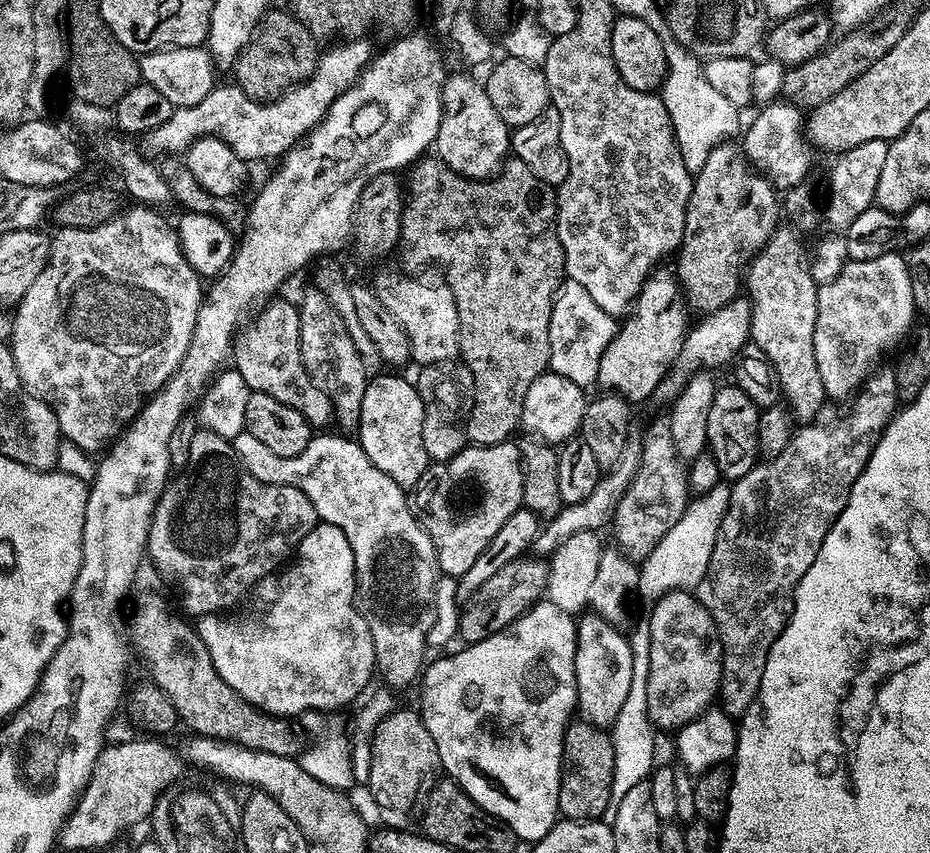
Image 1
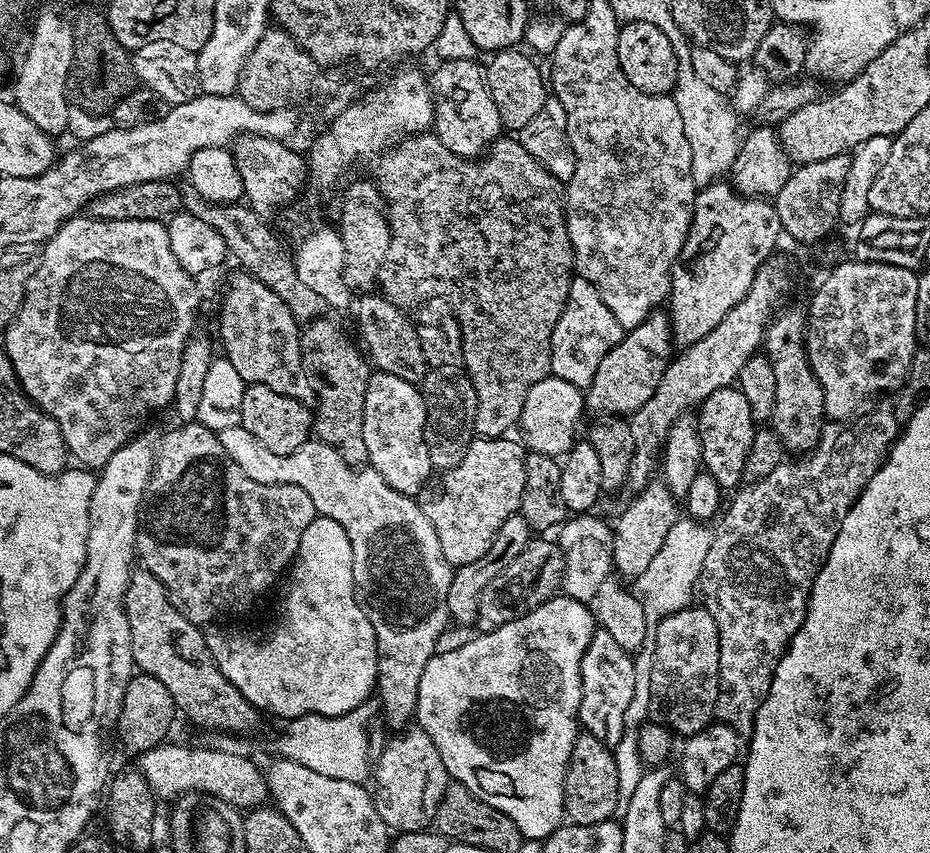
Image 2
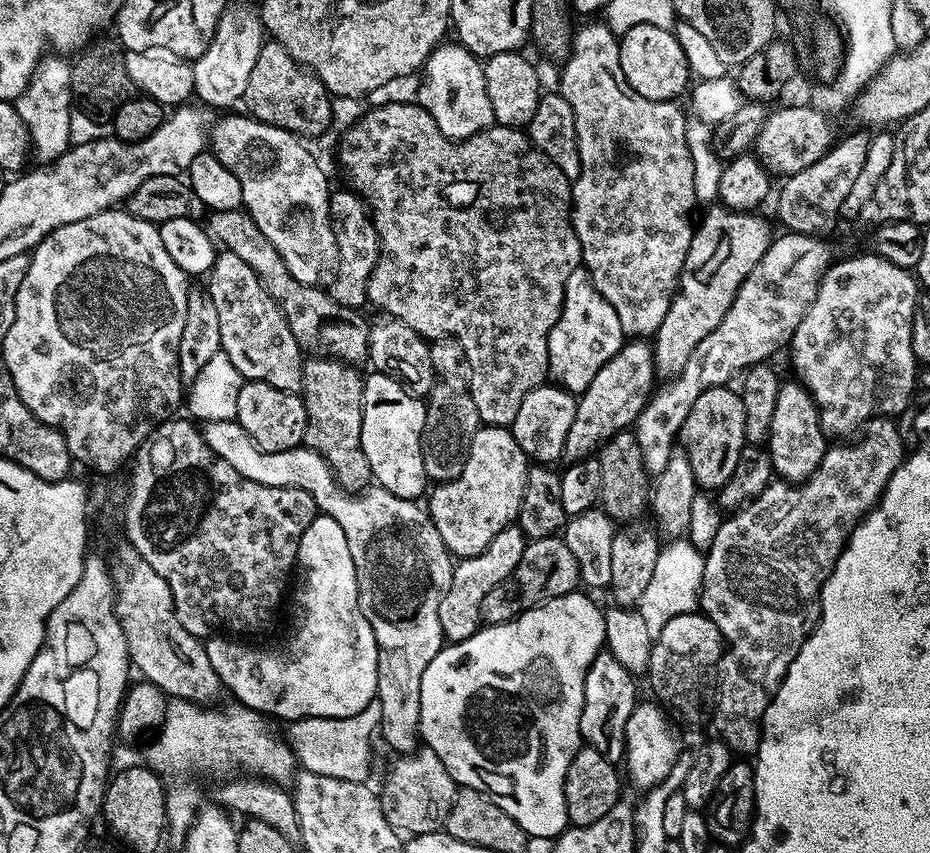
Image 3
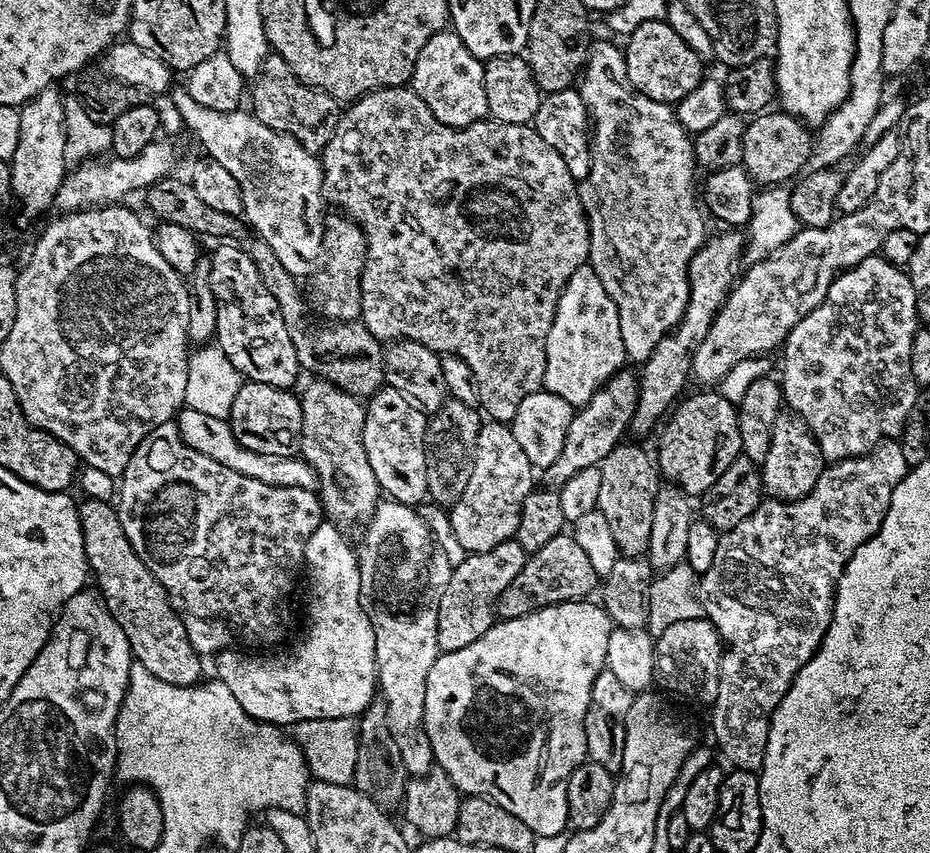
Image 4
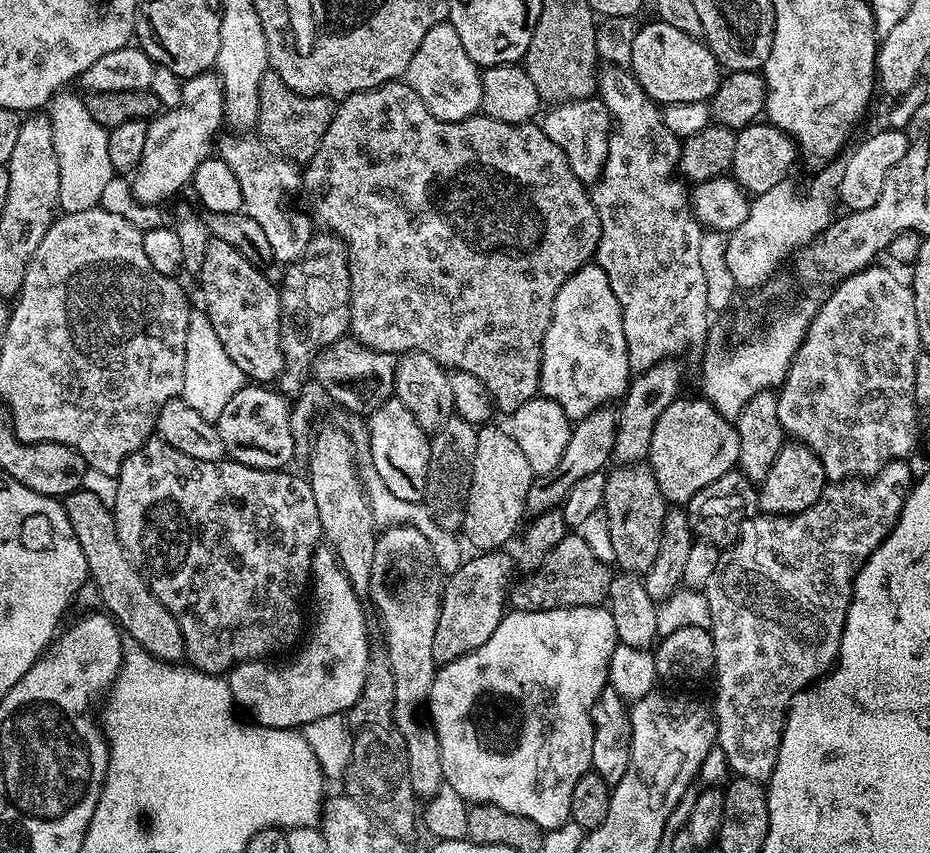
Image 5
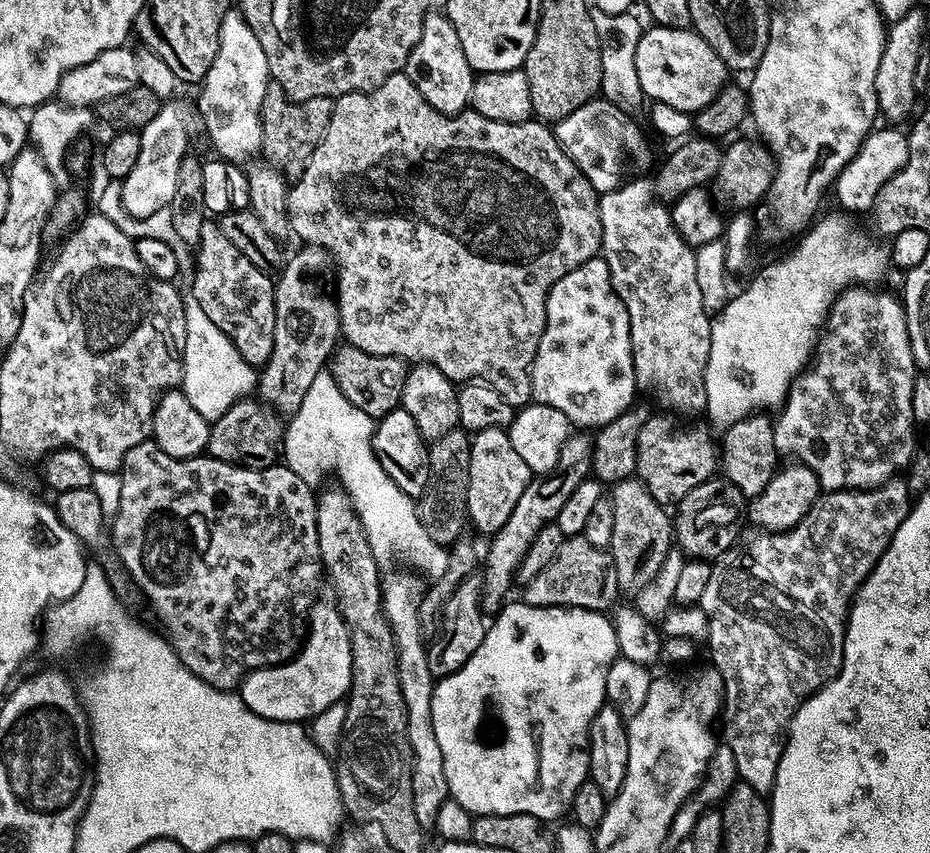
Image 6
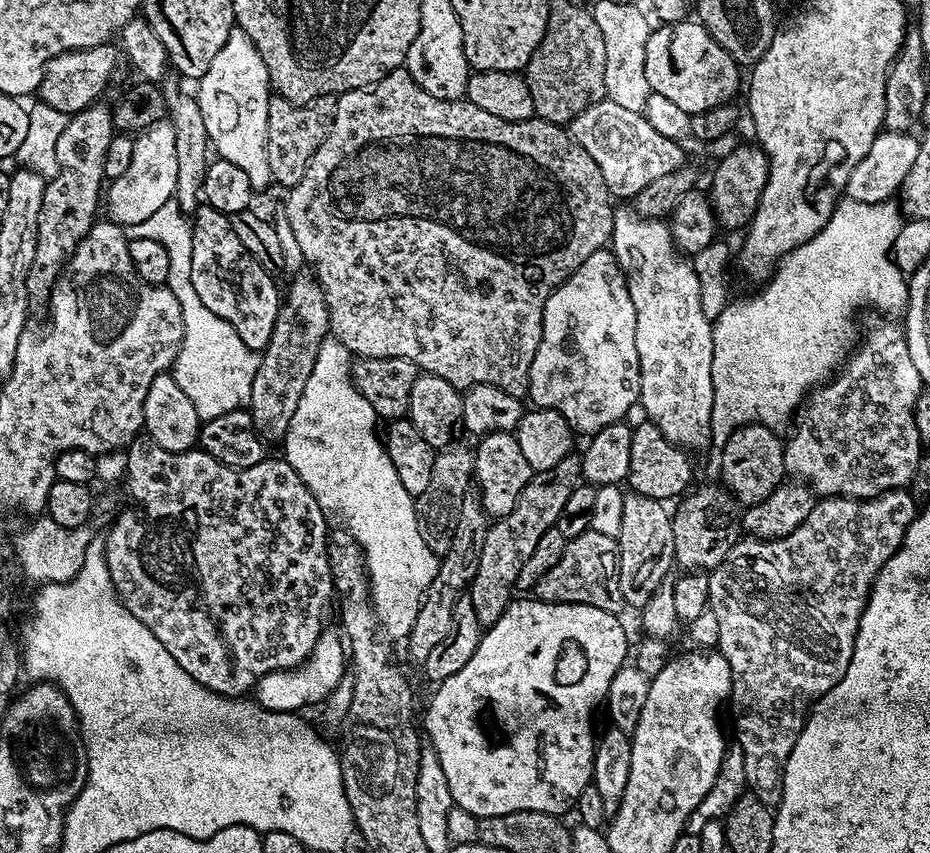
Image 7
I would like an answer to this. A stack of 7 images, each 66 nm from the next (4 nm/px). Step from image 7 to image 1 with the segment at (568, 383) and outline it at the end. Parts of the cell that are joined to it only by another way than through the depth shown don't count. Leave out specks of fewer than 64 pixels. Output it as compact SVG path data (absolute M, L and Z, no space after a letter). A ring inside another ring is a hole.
M565 279L556 293L550 314L550 362L549 369L562 378L570 378L579 388L588 390L596 384L598 365L602 362L602 354L606 354L606 346L616 336L617 317L606 314L594 298L590 298L590 290L578 286L578 282Z

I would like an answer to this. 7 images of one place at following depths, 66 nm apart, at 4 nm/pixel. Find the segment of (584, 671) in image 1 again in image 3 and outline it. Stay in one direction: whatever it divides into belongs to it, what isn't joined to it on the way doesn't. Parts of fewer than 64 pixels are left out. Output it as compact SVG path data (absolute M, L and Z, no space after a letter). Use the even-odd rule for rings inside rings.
M602 650L595 658L590 666L590 670L586 674L586 682L584 683L584 705L582 706L582 718L580 719L580 738L585 745L591 746L594 750L598 750L598 754L606 757L611 764L619 765L625 759L624 739L626 738L626 722L630 722L630 714L636 708L638 697L636 697L636 680L637 677L633 673L626 670L626 666L622 666L622 662L618 662L618 658L614 658L614 654L607 650Z

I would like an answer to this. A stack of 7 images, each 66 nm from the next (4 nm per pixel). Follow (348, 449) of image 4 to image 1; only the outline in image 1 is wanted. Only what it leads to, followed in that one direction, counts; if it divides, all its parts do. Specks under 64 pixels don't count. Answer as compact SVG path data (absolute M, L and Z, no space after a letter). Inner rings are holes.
M320 288L312 289L298 300L300 309L300 349L302 362L308 377L316 388L321 388L332 403L332 414L335 423L344 428L359 429L362 414L362 394L366 394L366 386L370 379L370 371L364 365L365 357L350 338L345 323L334 306Z

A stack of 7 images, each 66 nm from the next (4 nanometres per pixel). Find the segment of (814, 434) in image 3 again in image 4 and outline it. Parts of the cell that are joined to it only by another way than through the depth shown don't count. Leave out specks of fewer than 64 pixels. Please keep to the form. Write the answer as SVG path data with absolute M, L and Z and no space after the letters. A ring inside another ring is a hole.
M791 410L781 411L774 422L774 434L770 438L770 450L763 464L759 465L763 491L773 500L801 500L814 482L824 473L826 461L810 426Z

